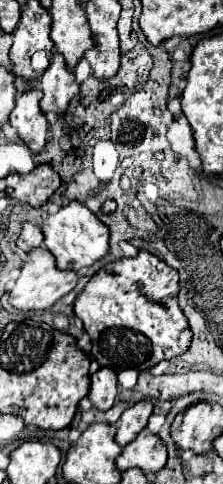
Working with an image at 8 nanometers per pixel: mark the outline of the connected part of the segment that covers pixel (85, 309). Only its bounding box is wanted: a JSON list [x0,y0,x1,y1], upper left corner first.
[74,250,192,372]

